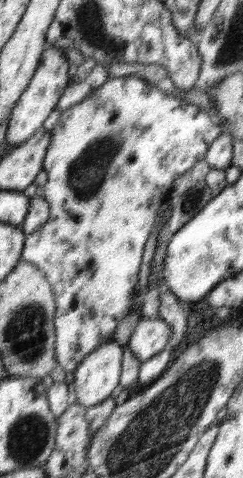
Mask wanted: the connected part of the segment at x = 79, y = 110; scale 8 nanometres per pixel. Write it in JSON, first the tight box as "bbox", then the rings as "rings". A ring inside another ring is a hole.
{"bbox":[22,75,224,372],"rings":[[[125,75],[107,80],[103,85],[94,89],[83,101],[77,105],[69,106],[55,123],[53,129],[53,139],[47,151],[45,171],[49,176],[45,185],[44,201],[50,203],[50,220],[43,225],[43,228],[35,231],[33,234],[26,236],[25,247],[22,251],[22,260],[38,266],[48,281],[53,286],[54,293],[57,297],[58,311],[55,313],[55,326],[57,333],[56,357],[59,365],[66,372],[74,372],[78,365],[82,363],[85,357],[89,356],[95,349],[103,344],[111,342],[113,339],[113,331],[118,327],[117,323],[125,319],[125,315],[133,313],[133,299],[137,295],[137,273],[139,273],[139,261],[143,255],[143,247],[151,235],[151,227],[155,225],[155,215],[157,209],[161,207],[161,199],[171,191],[173,181],[184,175],[185,171],[189,171],[195,163],[199,163],[205,158],[209,145],[218,139],[219,134],[224,131],[223,126],[217,127],[217,123],[213,125],[211,117],[207,111],[191,103],[175,96],[165,95],[161,89],[153,87],[153,83],[147,83],[143,79],[139,79],[135,75]]]}

